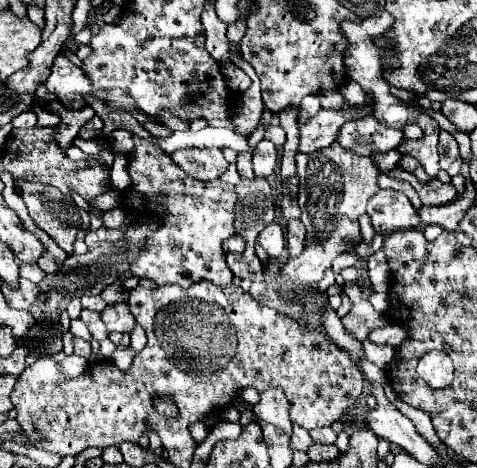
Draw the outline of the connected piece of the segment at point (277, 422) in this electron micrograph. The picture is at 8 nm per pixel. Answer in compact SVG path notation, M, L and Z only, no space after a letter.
M269 388L261 392L261 400L255 404L255 422L269 422L291 434L291 420L289 420L289 400L283 390Z

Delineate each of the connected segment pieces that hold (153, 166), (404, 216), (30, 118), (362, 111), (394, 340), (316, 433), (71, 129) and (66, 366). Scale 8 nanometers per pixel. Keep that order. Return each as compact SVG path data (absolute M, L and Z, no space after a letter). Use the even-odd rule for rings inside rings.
M133 136L135 150L129 156L129 174L133 178L131 188L139 192L135 198L127 198L125 212L129 214L127 222L117 230L87 230L85 242L89 248L99 246L99 242L111 240L117 242L121 234L125 234L125 228L135 218L157 218L161 220L161 228L149 234L147 250L131 264L131 272L139 278L149 278L157 286L165 284L179 284L181 288L191 286L199 280L211 280L219 286L229 286L233 280L231 270L225 264L223 258L223 240L231 238L235 234L233 222L235 222L235 186L227 184L223 180L211 180L211 182L199 182L191 178L187 172L183 172L169 154L161 152L159 148L143 142L141 138ZM157 194L165 194L165 198L159 198ZM155 204L165 204L169 210L169 216L159 216L155 210Z
M379 190L369 200L367 214L375 232L383 236L421 226L421 218L417 210L411 206L409 198L403 192L395 190Z
M29 109L15 117L12 120L12 126L14 129L32 128L37 124L37 120L38 117L36 113L32 109Z
M365 94L365 102L359 106L347 104L349 110L353 112L341 112L341 110L319 110L317 116L307 118L305 122L297 122L299 124L299 132L301 132L301 142L299 142L299 152L317 152L321 148L327 148L335 142L337 132L341 130L341 126L349 120L357 120L357 118L367 118L369 114L373 114L373 102L369 98L369 94Z
M391 324L391 326L385 326L385 328L375 328L369 334L369 338L375 344L387 344L387 346L397 348L401 342L405 342L409 338L409 330L403 328L401 324Z
M315 428L309 434L319 444L335 444L335 440L337 440L337 434L333 432L333 428Z
M59 124L57 127L57 134L55 134L55 140L63 150L70 147L71 141L77 136L80 130L75 130L75 126L69 126L69 124Z
M71 354L71 356L67 356L67 358L61 362L61 370L63 370L63 374L69 376L69 378L79 376L79 374L83 374L83 372L87 370L87 360L81 358L81 356Z

